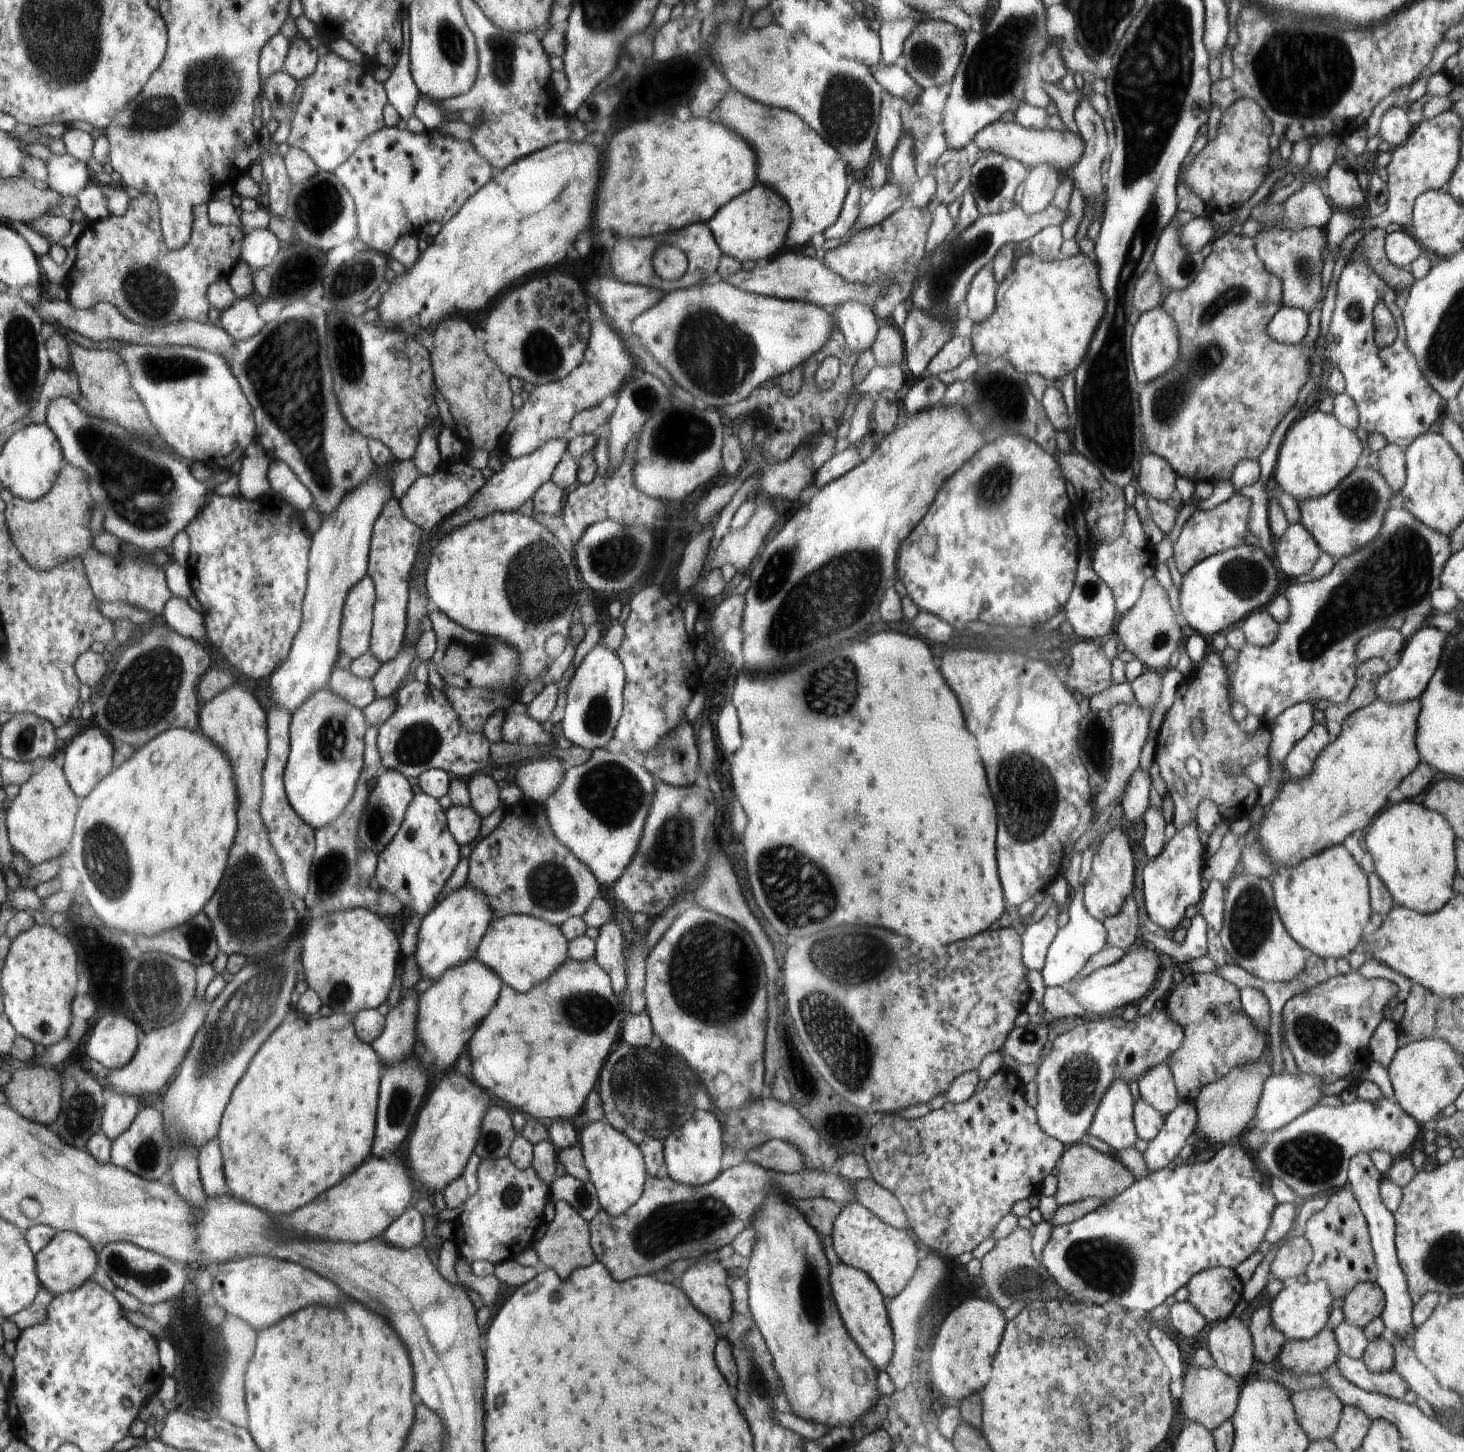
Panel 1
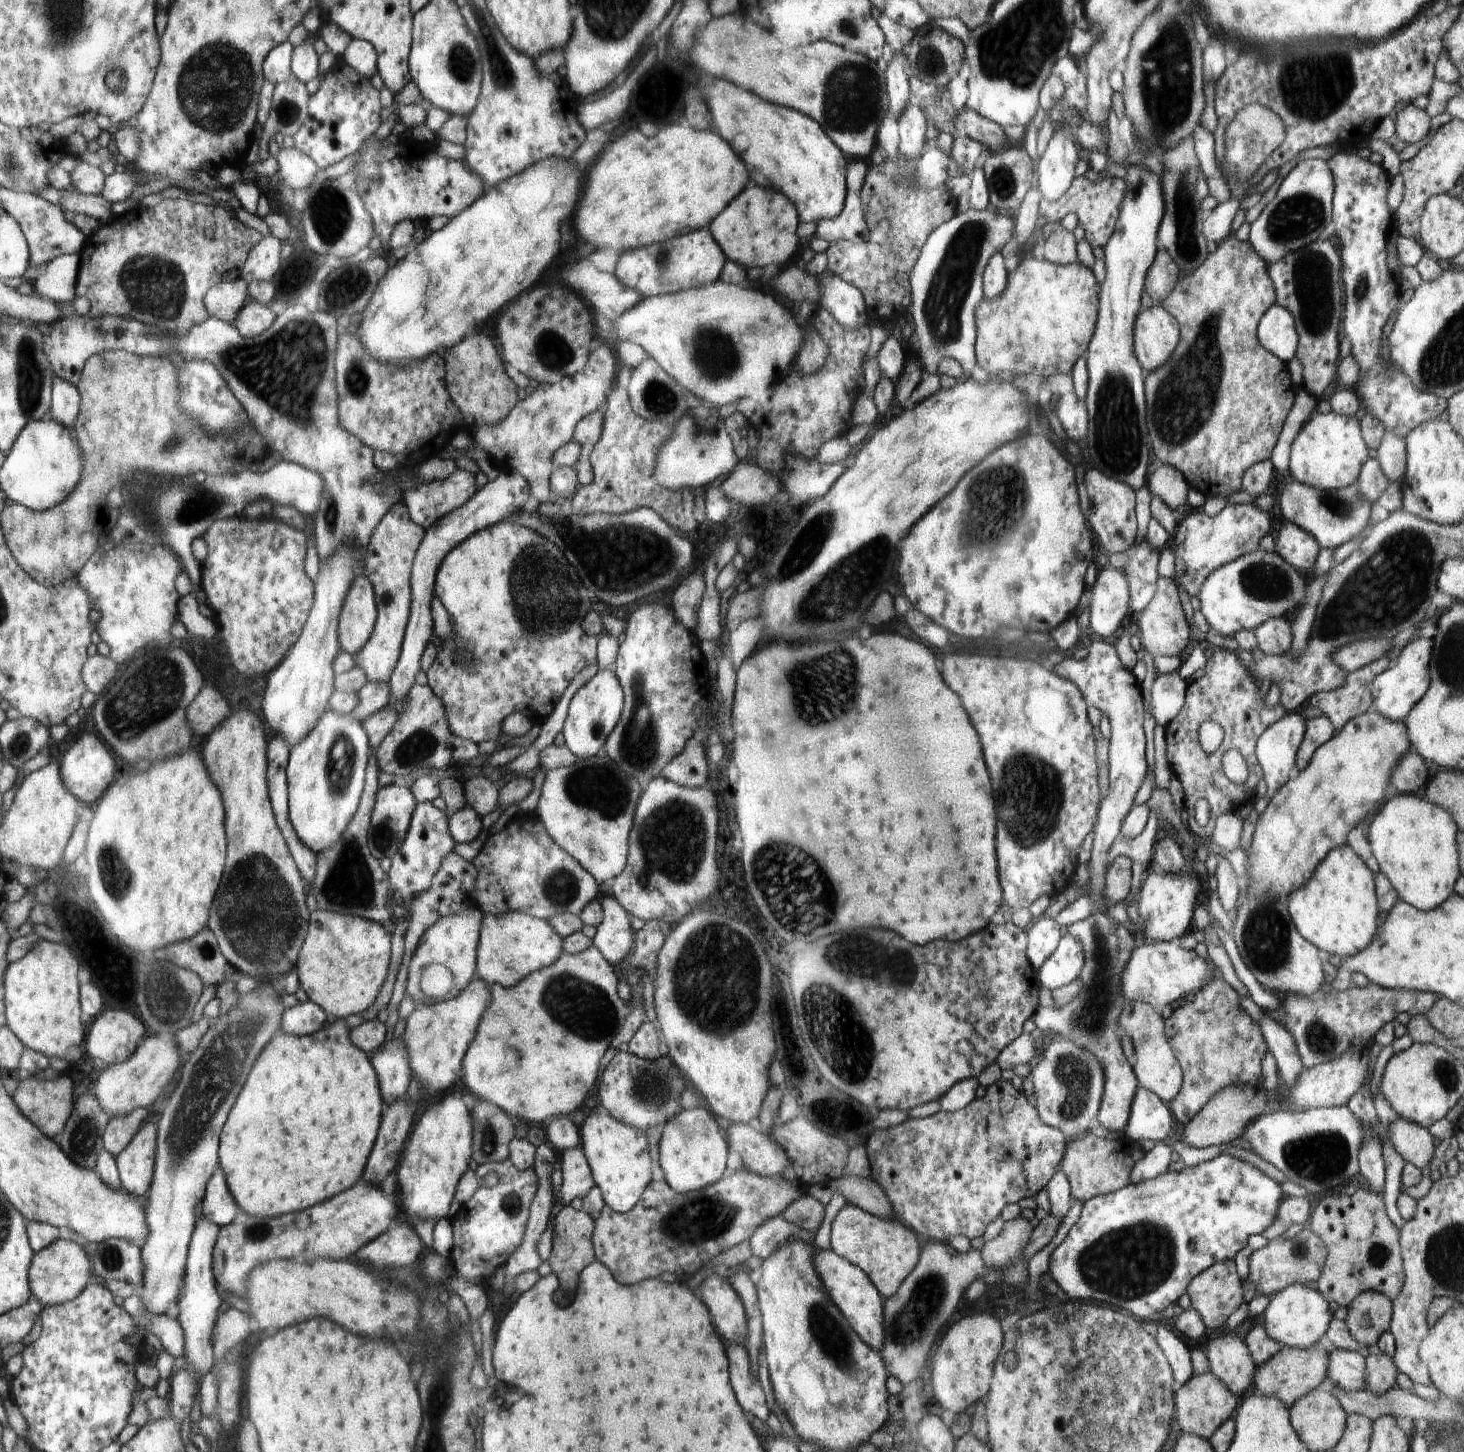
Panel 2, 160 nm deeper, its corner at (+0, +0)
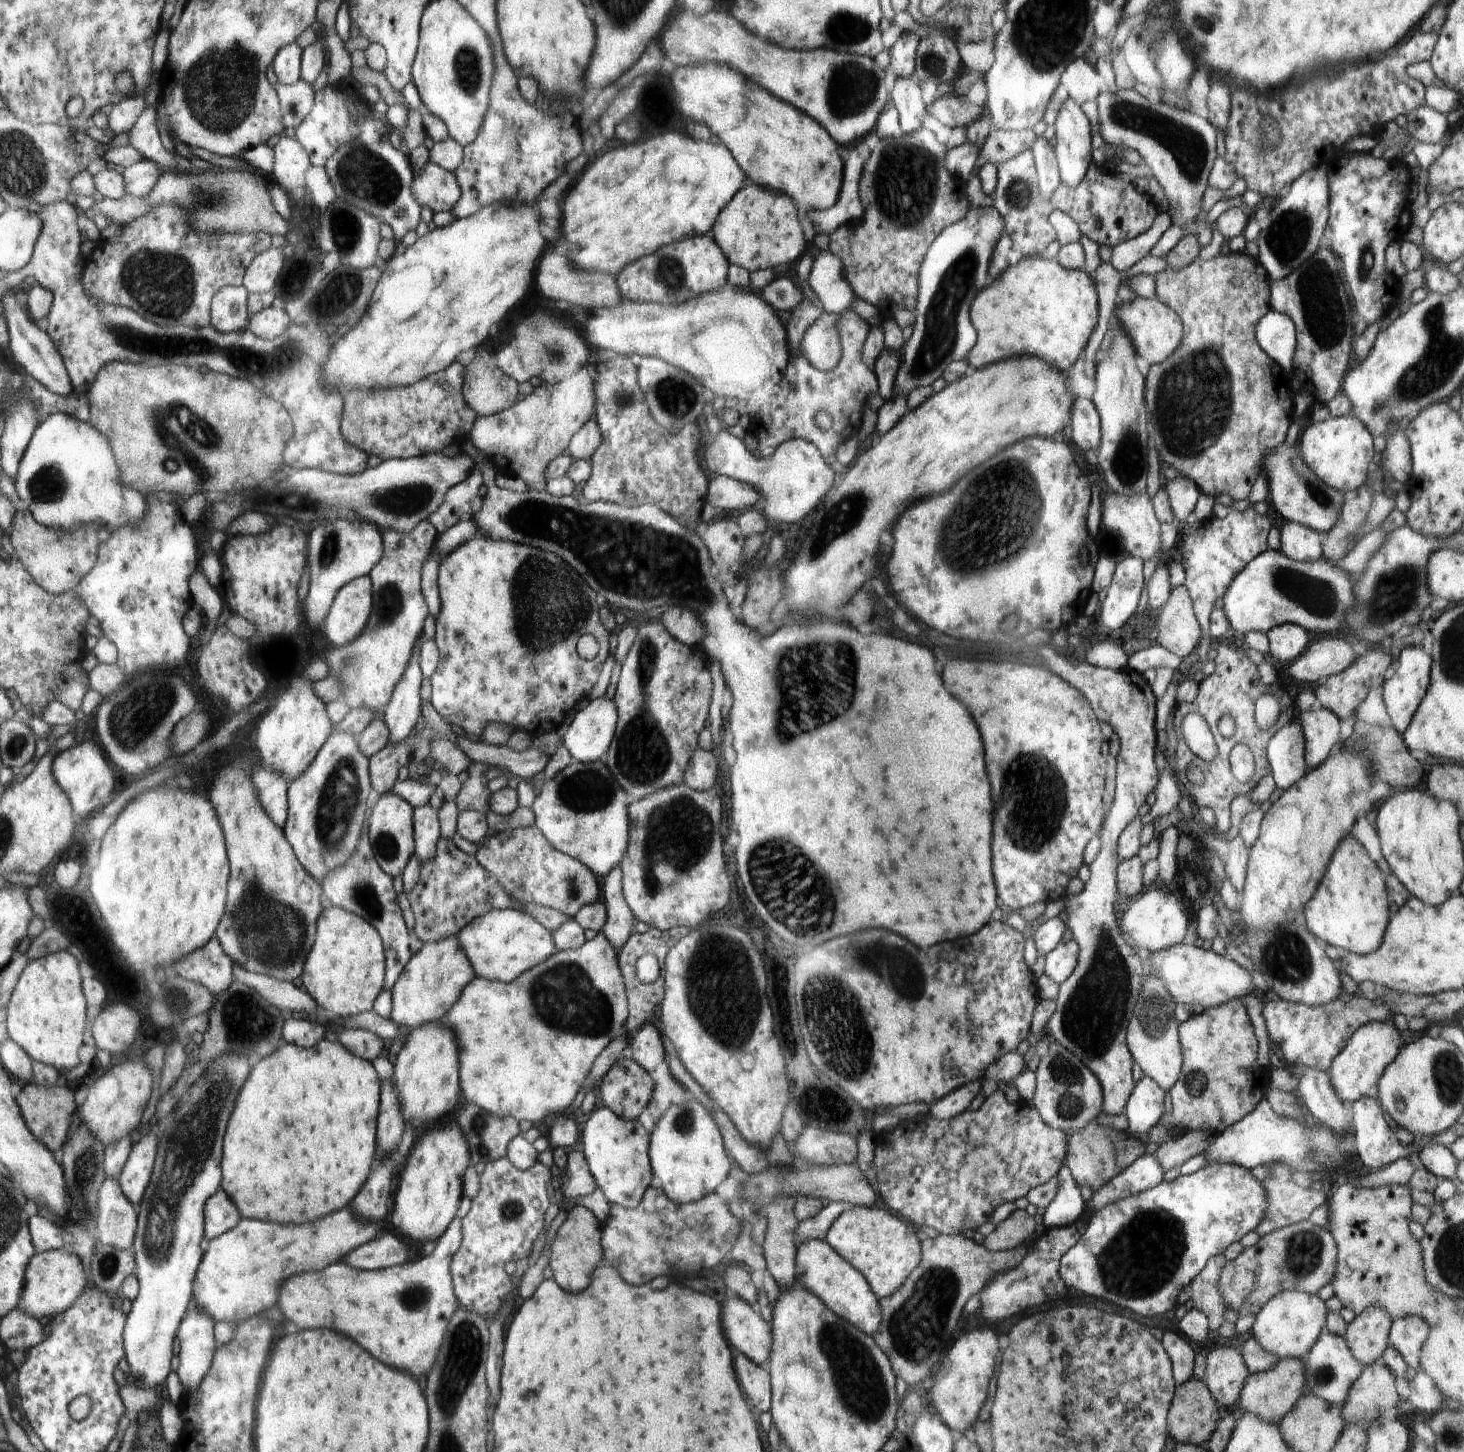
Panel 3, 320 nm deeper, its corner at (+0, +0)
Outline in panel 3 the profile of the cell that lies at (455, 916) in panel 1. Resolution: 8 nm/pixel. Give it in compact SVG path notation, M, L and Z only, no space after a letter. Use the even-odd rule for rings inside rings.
M448 937L422 945L422 948L405 964L404 970L391 988L392 1008L390 1019L398 1026L419 1029L429 1023L438 1023L462 996L467 984L473 980L475 969L464 954L456 937Z

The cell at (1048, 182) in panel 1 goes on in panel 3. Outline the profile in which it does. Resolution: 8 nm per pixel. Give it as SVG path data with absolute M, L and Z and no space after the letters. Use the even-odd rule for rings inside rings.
M1068 96L1054 126L1056 146L1053 149L1061 176L1060 185L1079 185L1093 162L1090 121L1080 105Z

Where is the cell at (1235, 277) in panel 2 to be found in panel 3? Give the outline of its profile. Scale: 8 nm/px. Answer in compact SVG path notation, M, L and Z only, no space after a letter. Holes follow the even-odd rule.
M1244 251L1230 253L1228 256L1220 254L1209 260L1196 257L1191 263L1180 268L1166 267L1155 274L1155 280L1156 296L1180 316L1183 324L1183 337L1178 348L1164 362L1153 364L1145 377L1146 410L1148 410L1152 444L1155 445L1164 465L1172 466L1180 476L1189 478L1206 496L1216 498L1220 494L1228 494L1233 500L1248 499L1256 479L1262 472L1267 454L1286 441L1287 432L1294 416L1296 393L1291 388L1290 373L1262 350L1255 333L1257 322L1271 309L1270 278L1262 263Z

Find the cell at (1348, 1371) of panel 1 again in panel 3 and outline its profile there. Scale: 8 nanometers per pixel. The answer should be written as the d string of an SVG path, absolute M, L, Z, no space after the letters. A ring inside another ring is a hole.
M1328 1331L1322 1332L1317 1338L1304 1364L1306 1388L1304 1388L1303 1394L1310 1390L1317 1397L1323 1398L1326 1402L1336 1404L1336 1406L1340 1407L1344 1406L1348 1389L1351 1388L1352 1383L1360 1376L1362 1369L1356 1358L1352 1356L1344 1337L1330 1334Z

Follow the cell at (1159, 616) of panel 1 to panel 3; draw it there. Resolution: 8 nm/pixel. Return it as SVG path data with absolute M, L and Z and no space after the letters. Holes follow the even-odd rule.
M1184 585L1172 587L1169 601L1159 612L1154 644L1162 645L1182 658L1188 656L1200 642L1200 623L1194 614L1192 599Z

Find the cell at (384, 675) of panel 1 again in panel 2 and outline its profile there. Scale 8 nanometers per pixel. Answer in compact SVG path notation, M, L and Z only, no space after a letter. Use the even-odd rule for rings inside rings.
M368 681L358 692L358 704L352 710L351 715L361 723L371 714L380 712L390 702L388 683L375 683Z

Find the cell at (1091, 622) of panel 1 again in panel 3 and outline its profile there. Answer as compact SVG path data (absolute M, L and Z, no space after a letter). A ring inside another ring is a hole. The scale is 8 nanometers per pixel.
M1129 557L1115 564L1115 570L1109 576L1110 584L1106 587L1106 597L1101 600L1098 608L1099 621L1110 630L1121 628L1124 624L1131 622L1131 616L1140 608L1141 594L1145 585L1143 575L1143 560L1140 557Z

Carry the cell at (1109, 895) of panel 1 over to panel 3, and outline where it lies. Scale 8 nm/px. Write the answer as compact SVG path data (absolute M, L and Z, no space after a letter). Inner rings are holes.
M1138 855L1118 863L1117 887L1124 901L1132 901L1144 892L1147 883L1142 876L1143 865Z

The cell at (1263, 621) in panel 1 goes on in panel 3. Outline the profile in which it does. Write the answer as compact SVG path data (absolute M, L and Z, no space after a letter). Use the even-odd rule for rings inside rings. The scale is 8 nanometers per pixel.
M1292 623L1281 624L1266 634L1269 638L1269 653L1273 658L1289 663L1305 652L1310 640L1305 628Z

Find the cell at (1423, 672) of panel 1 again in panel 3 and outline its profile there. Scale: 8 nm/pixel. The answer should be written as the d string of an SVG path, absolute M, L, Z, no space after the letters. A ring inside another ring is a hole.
M1422 646L1405 647L1384 681L1383 700L1387 714L1390 717L1391 725L1401 735L1408 728L1420 701L1427 693L1431 677L1431 666L1432 657L1424 652Z

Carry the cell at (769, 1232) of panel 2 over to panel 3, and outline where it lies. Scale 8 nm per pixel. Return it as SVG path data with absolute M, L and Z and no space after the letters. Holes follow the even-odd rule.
M832 1201L828 1206L823 1207L814 1218L799 1222L796 1227L797 1233L795 1238L797 1246L799 1246L802 1241L808 1239L822 1239L824 1241L828 1229L832 1226L834 1220L850 1207L852 1207L850 1203Z

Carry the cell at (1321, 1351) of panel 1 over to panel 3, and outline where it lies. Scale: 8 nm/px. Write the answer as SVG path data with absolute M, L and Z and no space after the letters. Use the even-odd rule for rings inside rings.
M1300 1359L1279 1360L1275 1367L1266 1372L1248 1375L1238 1397L1238 1404L1245 1412L1256 1414L1256 1418L1279 1425L1302 1396L1303 1390L1306 1388L1305 1378L1305 1364Z

